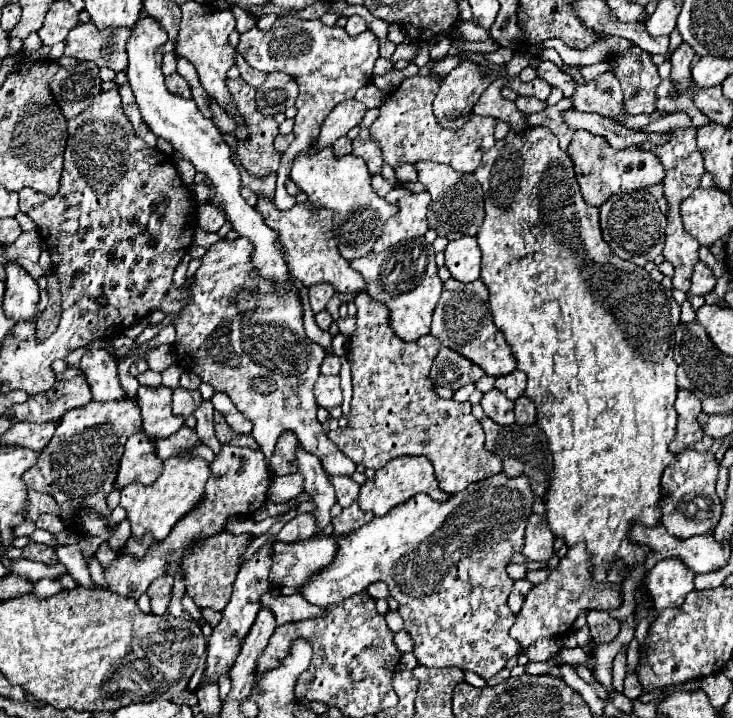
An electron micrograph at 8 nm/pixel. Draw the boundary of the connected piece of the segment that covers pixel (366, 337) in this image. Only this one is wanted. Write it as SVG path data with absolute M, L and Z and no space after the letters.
M357 298L357 330L349 344L353 372L353 400L349 424L329 432L329 440L365 468L381 468L397 456L425 456L435 468L439 488L457 494L471 482L499 474L501 460L485 450L481 422L471 414L469 402L443 400L435 392L429 368L441 342L427 334L419 340L401 340L387 322L387 306L369 298Z

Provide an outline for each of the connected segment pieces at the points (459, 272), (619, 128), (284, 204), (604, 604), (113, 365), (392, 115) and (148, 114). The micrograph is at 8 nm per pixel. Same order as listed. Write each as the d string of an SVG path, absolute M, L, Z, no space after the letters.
M461 236L445 246L445 266L451 276L463 284L479 278L481 250L477 246L475 236Z
M565 110L563 112L563 120L567 126L571 128L585 128L593 134L601 134L609 140L609 144L613 144L613 148L625 148L625 146L633 146L633 144L665 144L665 140L669 140L669 134L657 134L657 132L641 132L641 130L631 130L619 122L615 122L613 118L595 114L595 112L577 112L577 110Z
M287 16L285 20L277 20L267 32L259 28L251 28L241 34L237 52L261 72L275 72L281 70L291 74L299 84L299 96L295 102L297 116L295 116L295 140L291 146L281 154L281 166L277 170L277 181L274 203L280 210L288 210L296 204L296 198L289 195L285 189L285 180L289 178L291 164L295 156L309 148L313 138L325 120L325 116L343 100L355 98L355 92L371 82L373 66L379 58L379 40L373 32L365 30L357 36L349 36L345 28L339 26L325 26L323 22L315 20L301 20Z
M575 544L573 548L569 548L567 556L561 558L559 566L549 574L549 578L537 586L533 586L525 598L525 604L521 608L521 612L517 614L517 622L511 628L511 636L523 646L531 646L535 644L535 640L539 638L555 638L555 636L563 636L571 630L573 620L579 616L579 612L583 610L613 610L621 604L621 592L613 590L611 584L621 582L621 564L613 566L613 572L609 572L607 580L597 584L591 578L589 572L589 556L585 556L585 546L583 544Z
M105 350L85 352L79 368L91 386L93 400L105 402L105 400L119 400L121 396L125 396L117 378L117 360L109 356Z
M427 74L427 76L409 76L405 78L391 94L387 94L385 102L379 106L377 120L369 126L371 140L381 146L383 160L391 168L397 168L399 164L419 164L425 160L449 164L457 172L475 172L475 168L481 162L481 156L495 144L493 132L497 118L491 116L477 116L469 114L467 122L459 130L447 130L443 128L433 110L431 102L443 82L443 76Z
M145 18L133 26L133 36L129 40L129 68L127 68L127 78L133 88L139 112L143 116L143 122L149 126L149 130L157 138L165 138L175 154L181 154L185 160L193 164L193 168L203 174L209 180L209 186L213 188L213 204L221 206L221 210L227 214L227 220L231 222L231 228L247 238L253 244L253 252L249 256L249 262L257 276L269 280L275 284L279 292L285 292L293 284L293 276L287 266L287 256L283 252L283 246L279 244L279 234L271 230L263 216L257 212L257 208L249 206L243 196L241 196L241 174L231 160L231 148L223 140L221 132L215 128L215 124L201 114L197 108L195 100L185 100L181 96L171 94L163 80L165 76L161 74L161 58L163 58L163 44L167 42L165 32L159 28L155 18Z

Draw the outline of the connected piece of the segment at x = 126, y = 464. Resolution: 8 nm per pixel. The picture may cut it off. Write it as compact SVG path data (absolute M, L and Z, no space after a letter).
M143 432L129 438L125 444L125 452L119 464L119 472L115 478L113 488L121 490L127 484L153 484L161 474L161 460L157 460L153 452L153 440L147 438Z

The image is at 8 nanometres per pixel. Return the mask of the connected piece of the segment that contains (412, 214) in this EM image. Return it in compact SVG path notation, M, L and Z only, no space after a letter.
M393 188L391 192L387 192L385 196L387 202L395 202L399 212L397 216L393 216L391 220L387 220L383 234L379 236L377 244L375 244L375 252L381 252L401 240L409 240L409 238L417 238L423 236L427 232L427 206L429 206L429 192L421 192L421 194L413 194L405 188Z

